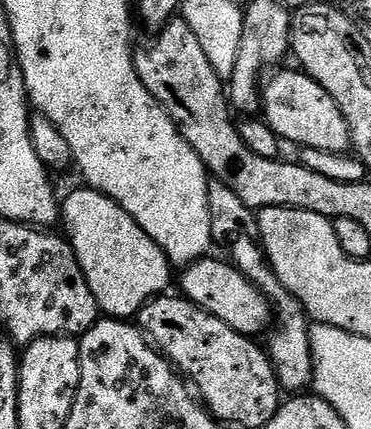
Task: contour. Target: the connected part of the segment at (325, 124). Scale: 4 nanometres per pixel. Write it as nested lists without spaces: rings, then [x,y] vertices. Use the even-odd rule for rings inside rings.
[[[292,69],[277,74],[262,86],[261,113],[268,127],[284,142],[292,141],[303,149],[347,153],[351,149],[351,132],[345,115],[341,115],[341,107],[333,103],[333,95],[321,83],[307,73]]]

